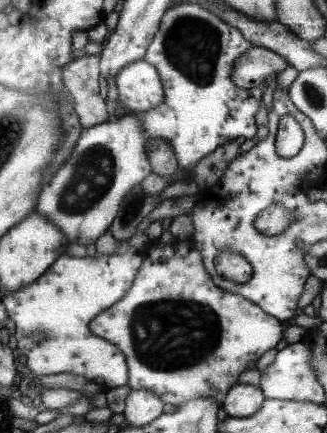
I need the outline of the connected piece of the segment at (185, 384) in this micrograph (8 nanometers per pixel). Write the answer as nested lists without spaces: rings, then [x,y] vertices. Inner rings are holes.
[[[174,239],[169,245],[163,245],[158,242],[149,245],[143,251],[144,262],[140,268],[139,275],[136,276],[135,282],[132,285],[127,296],[115,304],[111,308],[106,309],[104,313],[99,313],[95,317],[94,322],[90,325],[93,334],[98,337],[103,337],[107,342],[113,342],[126,355],[127,365],[130,367],[130,384],[132,390],[140,390],[142,388],[150,390],[156,394],[164,403],[172,403],[172,405],[184,404],[192,399],[200,396],[212,396],[218,404],[223,405],[228,392],[235,383],[239,375],[246,371],[249,363],[256,363],[264,353],[270,351],[272,348],[278,348],[278,342],[283,337],[282,321],[279,318],[273,318],[271,314],[260,308],[254,302],[250,302],[247,298],[241,297],[237,293],[230,293],[222,290],[214,283],[214,278],[207,272],[207,268],[203,266],[202,255],[195,249],[192,240],[178,241]]]

